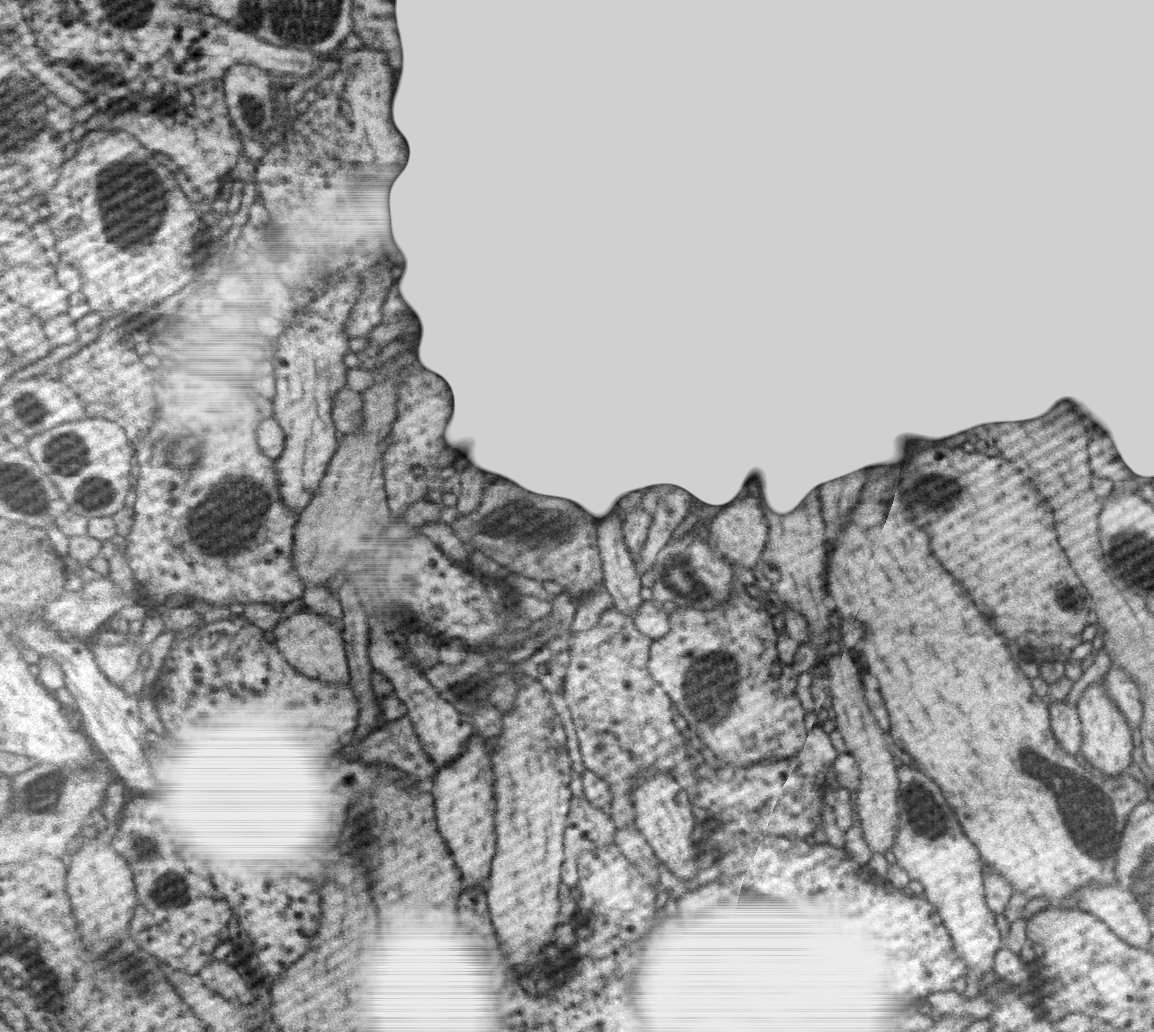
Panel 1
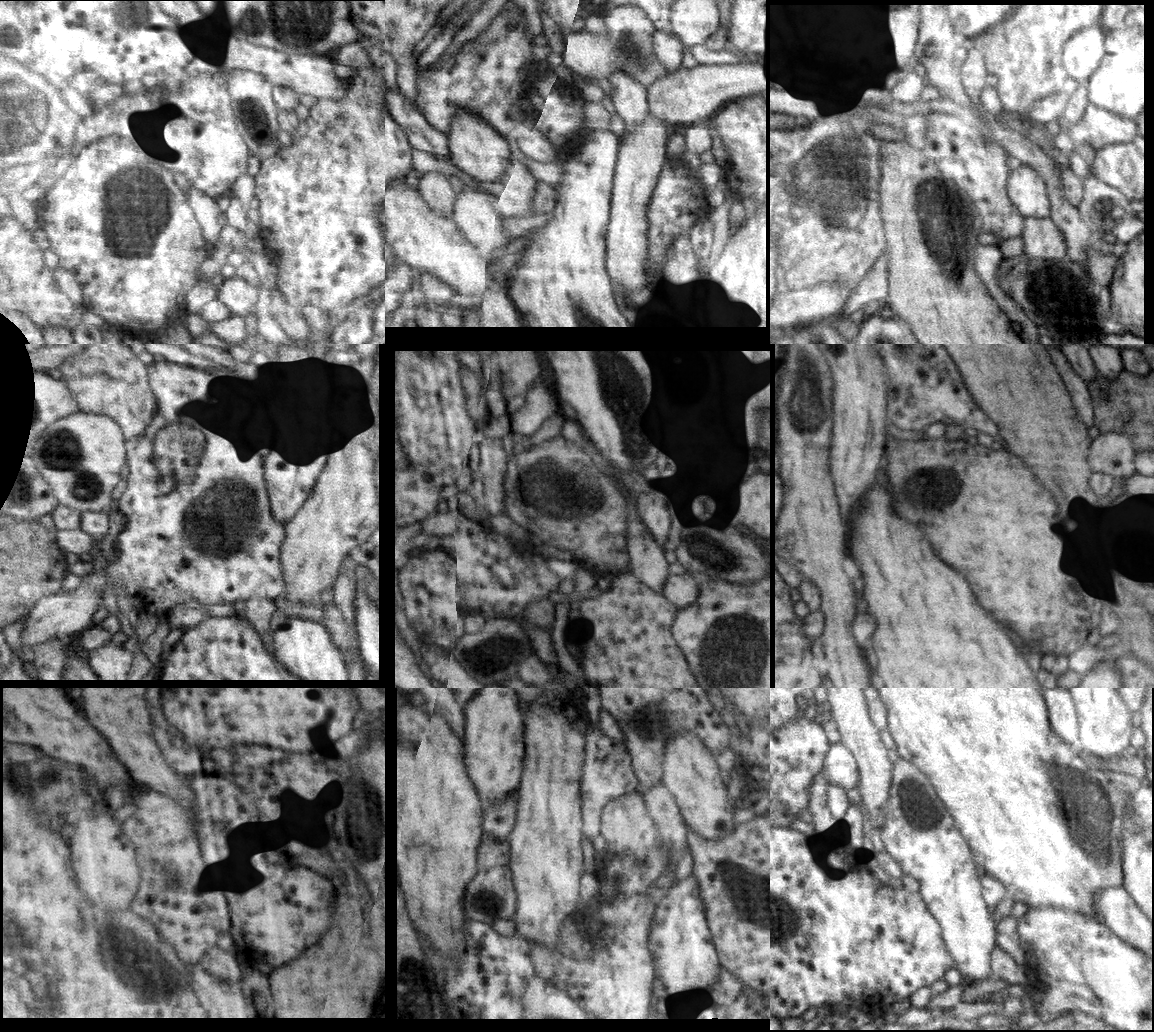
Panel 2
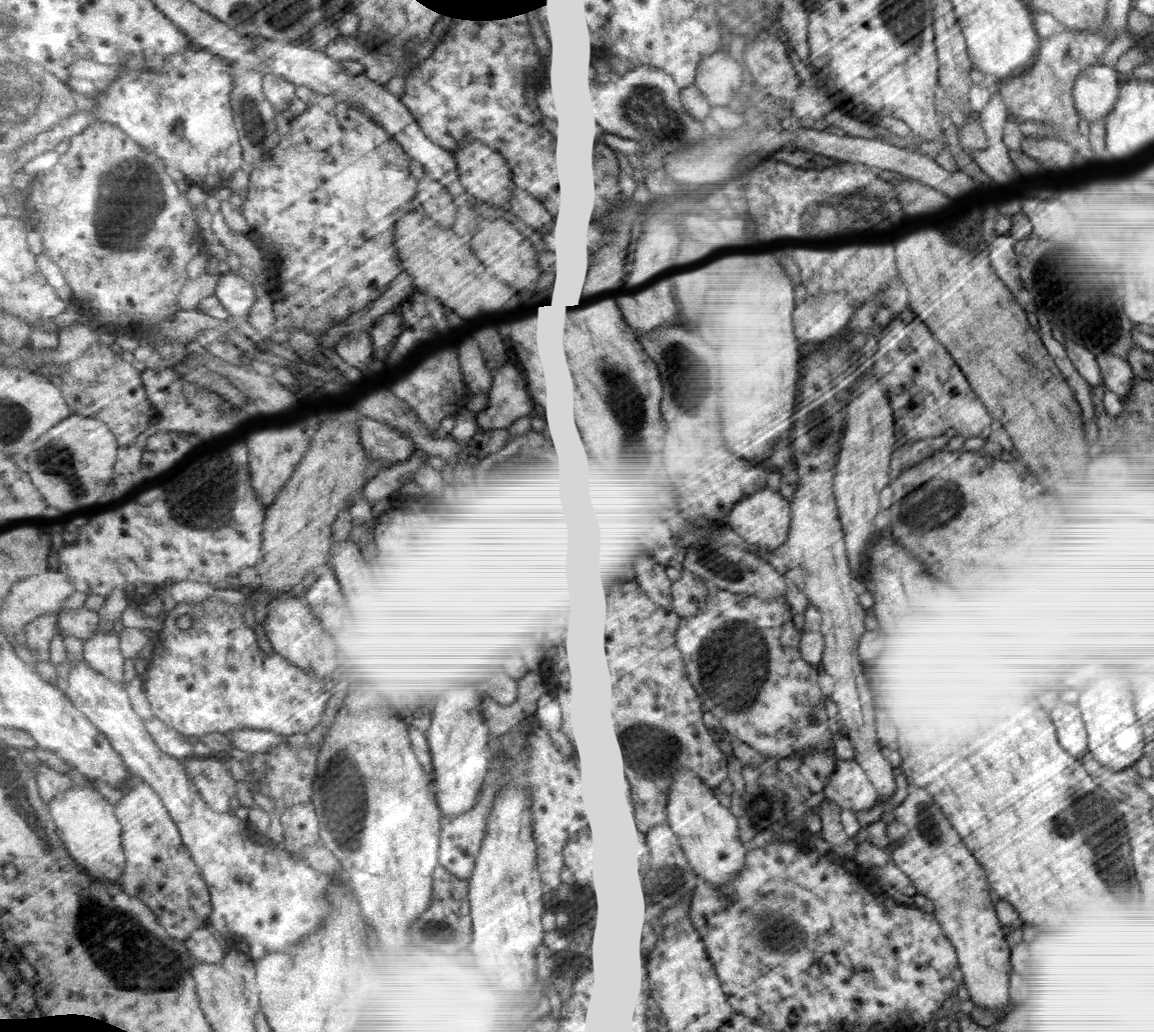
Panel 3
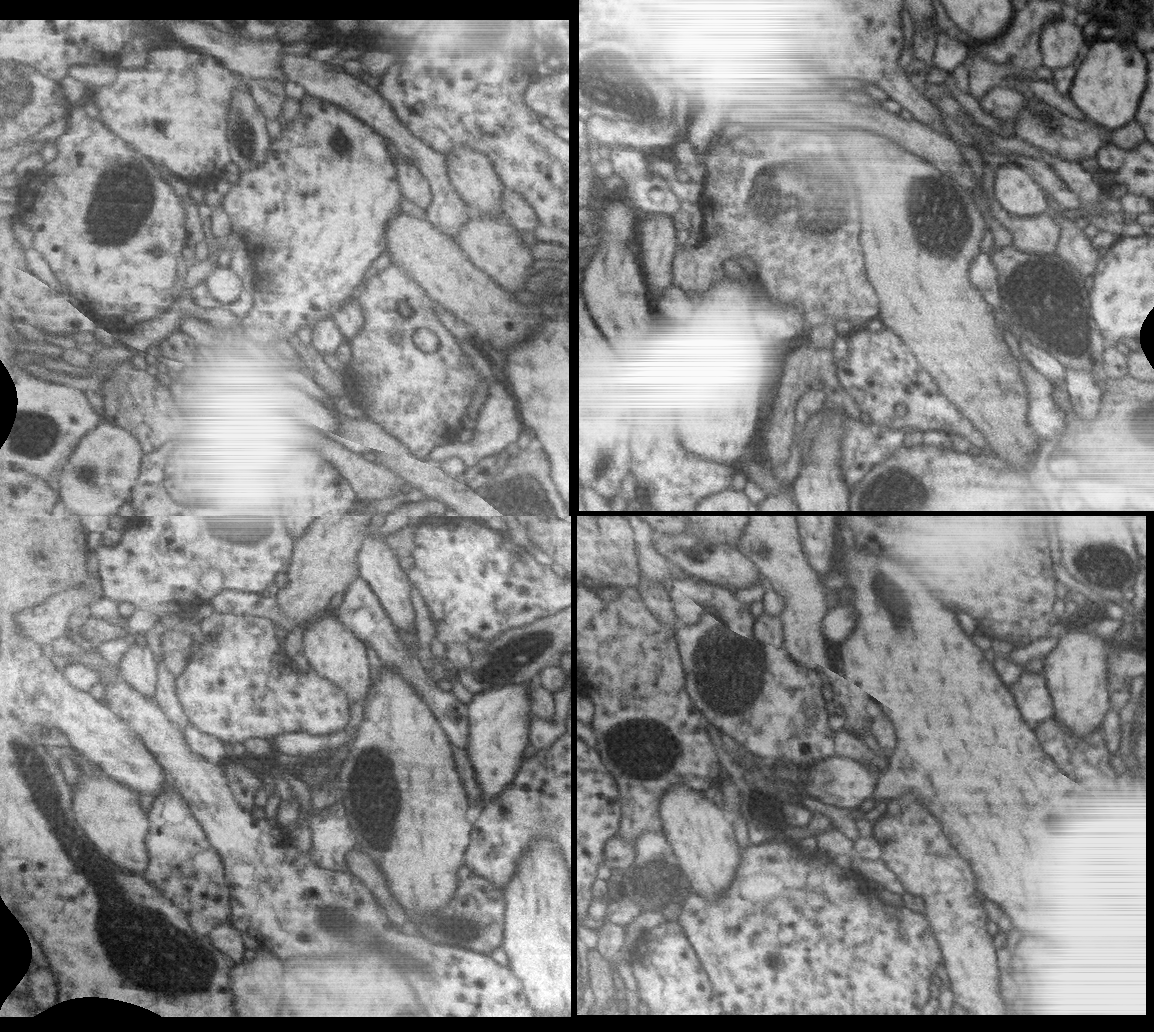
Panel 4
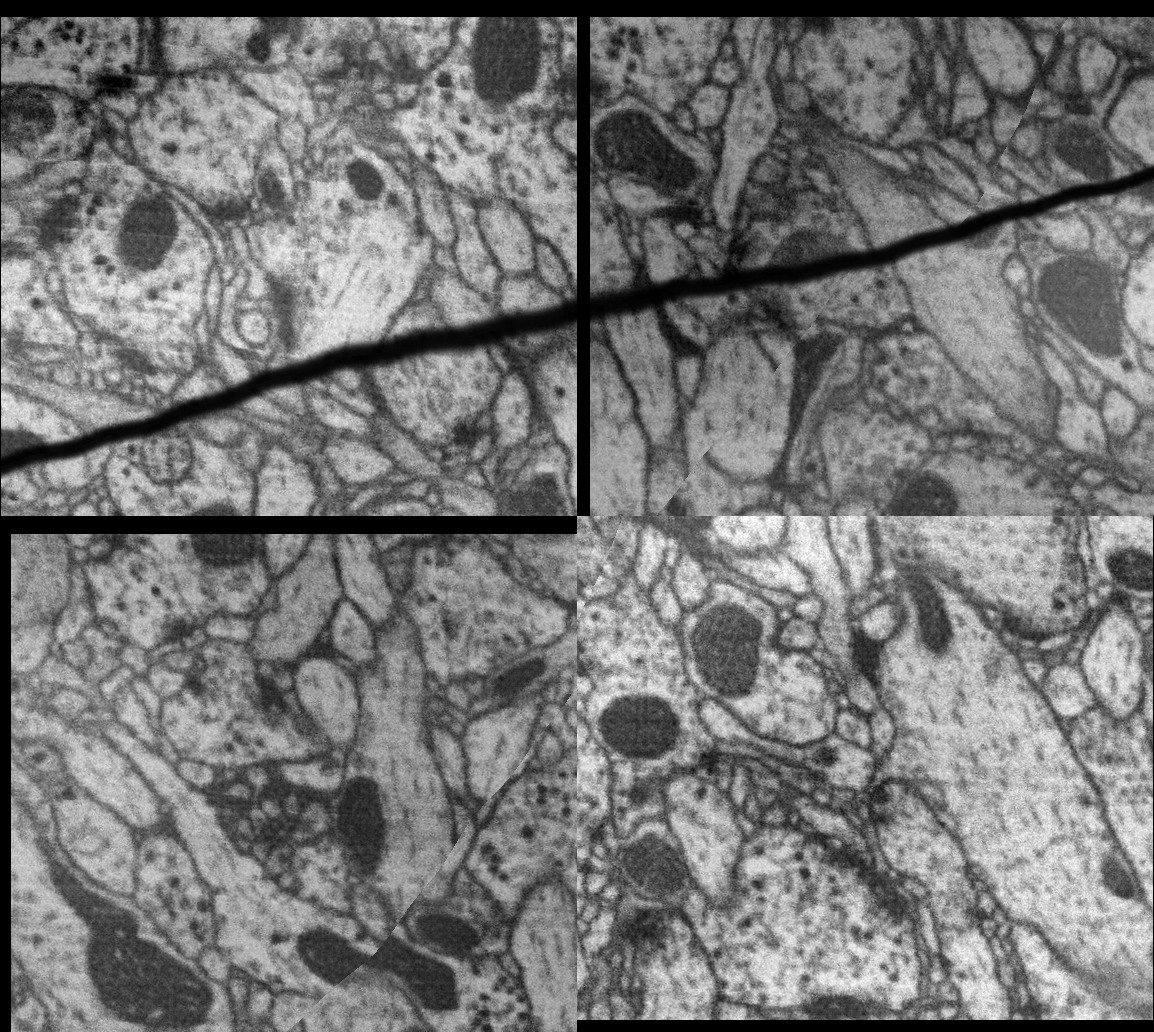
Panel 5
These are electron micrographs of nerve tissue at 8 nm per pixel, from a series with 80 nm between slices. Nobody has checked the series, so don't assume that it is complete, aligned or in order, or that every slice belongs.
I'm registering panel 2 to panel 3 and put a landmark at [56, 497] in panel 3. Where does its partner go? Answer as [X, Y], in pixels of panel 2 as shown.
[64, 491]

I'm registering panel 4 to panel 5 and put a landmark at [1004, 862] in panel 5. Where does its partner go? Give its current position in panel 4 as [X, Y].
[1006, 881]

